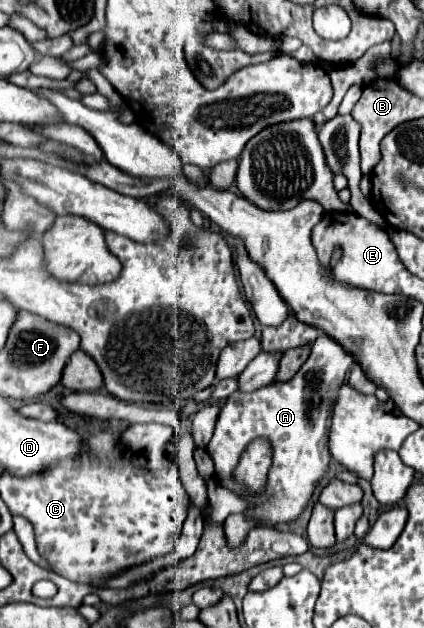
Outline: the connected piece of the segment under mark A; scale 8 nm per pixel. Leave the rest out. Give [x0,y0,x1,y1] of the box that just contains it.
[208,336,352,524]

